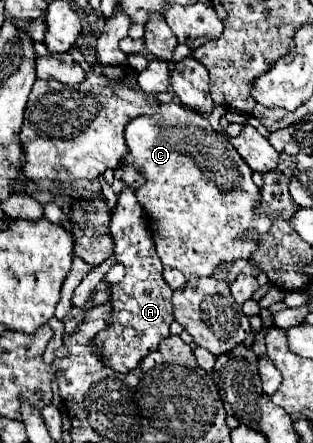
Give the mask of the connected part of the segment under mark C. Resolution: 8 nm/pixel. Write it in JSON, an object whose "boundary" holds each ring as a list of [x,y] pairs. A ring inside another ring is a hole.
{"boundary":[[[160,104],[152,116],[136,116],[126,124],[124,130],[128,154],[120,162],[120,168],[134,166],[142,176],[144,184],[136,190],[136,198],[142,204],[150,230],[154,236],[156,252],[164,266],[178,268],[186,280],[210,276],[222,264],[234,260],[248,260],[260,246],[260,236],[264,236],[272,222],[278,220],[278,214],[258,212],[260,190],[252,182],[250,166],[236,154],[236,148],[230,144],[228,136],[216,132],[204,114],[184,108],[182,104]],[[246,232],[256,232],[258,238],[242,238]]]}

